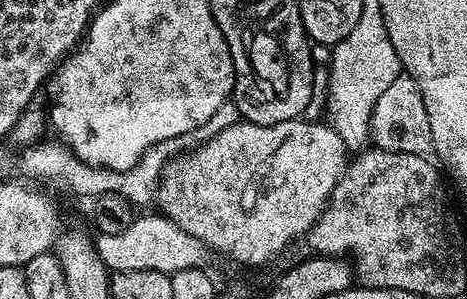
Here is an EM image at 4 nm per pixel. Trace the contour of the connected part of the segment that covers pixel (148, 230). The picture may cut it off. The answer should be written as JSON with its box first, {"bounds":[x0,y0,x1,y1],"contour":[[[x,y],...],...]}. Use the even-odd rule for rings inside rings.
{"bounds":[95,214,209,274],"contour":[[[160,214],[135,216],[132,225],[128,225],[122,233],[102,234],[95,238],[95,247],[99,257],[105,261],[109,272],[154,271],[174,274],[188,268],[203,268],[209,248],[190,233],[184,233],[169,218]]]}

